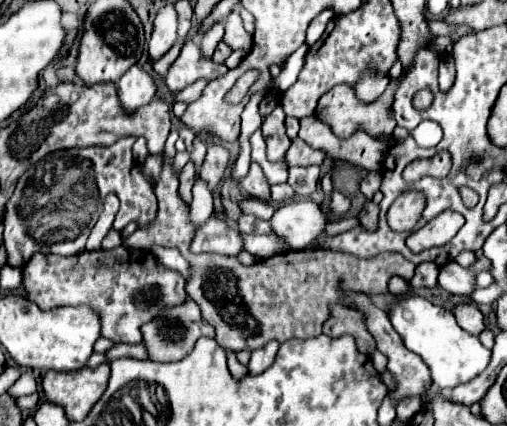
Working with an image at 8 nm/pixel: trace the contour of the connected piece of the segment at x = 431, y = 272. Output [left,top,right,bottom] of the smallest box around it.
[409,265,439,288]

